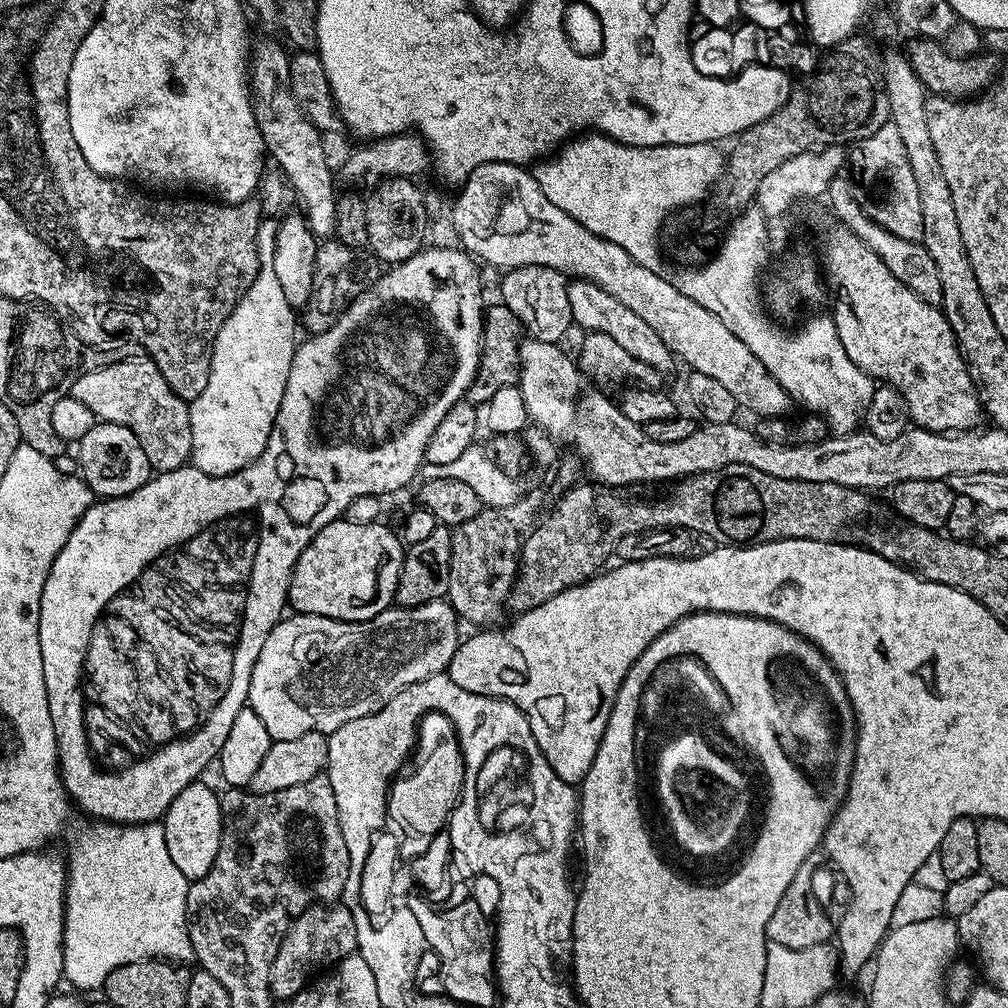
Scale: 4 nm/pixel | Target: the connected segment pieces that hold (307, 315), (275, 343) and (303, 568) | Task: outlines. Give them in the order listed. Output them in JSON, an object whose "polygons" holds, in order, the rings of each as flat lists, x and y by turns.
{"polygons":[[[335,238,325,239,316,245,316,262,310,269,312,293,302,309,302,328,305,333,324,332,341,316,348,305,354,303,377,279,377,261,359,248,351,248]],[[261,219,258,230,258,256,261,267,258,278,246,290,243,298,234,306,234,310,224,319,222,330,218,330,218,338,214,342,212,361,210,362,210,382,206,382,206,390,191,401,190,438,192,439,191,467,202,470,211,476,228,476,231,472,240,472,248,464,253,464,262,454,266,442,270,438,270,430,274,426,274,418,278,414,278,406,282,406,282,394,286,390,286,378,290,378,290,366,298,347,298,316,286,302,286,294,282,294,282,285,278,283,278,274,271,268,276,245,275,219]],[[343,518,332,520,322,526,322,530,318,530,318,534,306,546,306,550,302,550,298,562,292,567,287,603,293,613,302,616,321,616,346,622,374,618,393,607,405,551,401,537,397,533,395,536,384,522,359,524]]]}

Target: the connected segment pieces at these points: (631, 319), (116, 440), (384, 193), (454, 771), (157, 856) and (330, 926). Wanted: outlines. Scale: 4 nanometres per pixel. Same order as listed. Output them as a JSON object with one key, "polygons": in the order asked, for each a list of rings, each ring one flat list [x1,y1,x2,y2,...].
{"polygons":[[[579,278,569,283,568,293,573,321,577,325,581,324,581,329,610,334,614,342,620,343,629,354,634,354,634,358,646,362,646,366,654,366,657,373,664,374,671,370,674,357,672,351,666,346,666,342,662,342,662,338,658,338,658,334,654,334,654,329,645,320,638,318,634,310,622,306,622,302,614,298,614,294,608,294,597,284,591,284,590,281]],[[96,423,78,442,78,448,82,479,97,497,128,496,141,488,153,475,150,462,146,458,146,450,142,450,135,434,121,424]],[[393,178,385,180,383,184,376,185,371,189,366,200,366,234,368,235,367,251,371,253,377,261,391,266,401,264,406,258,418,254,420,249,425,247,424,235,428,232,428,204,424,201,424,196,420,193,419,183,408,178]],[[427,712,416,728,416,746,410,767,399,778,393,779,389,787,387,819,391,823,393,820,400,828,417,832,423,838,431,838,437,832,447,829,448,821,463,792,464,755,460,749,460,739,456,736,456,728,450,718,446,718,446,714]],[[104,822,93,823,93,828,84,824,72,836,73,848,66,852,66,887,64,890,64,975,65,981,69,980,76,988,101,987,102,982,108,977,109,972,115,970,117,964,129,964,139,960,161,959,173,961,173,956,188,956,190,945,188,943,188,885,190,881,180,875,170,853,164,844,164,830,160,826,133,826,120,824,109,826]],[[317,902,296,917,284,934,270,968,268,989,277,1001,287,1002,308,987,313,978,357,951,358,934,350,910,340,902]]]}

